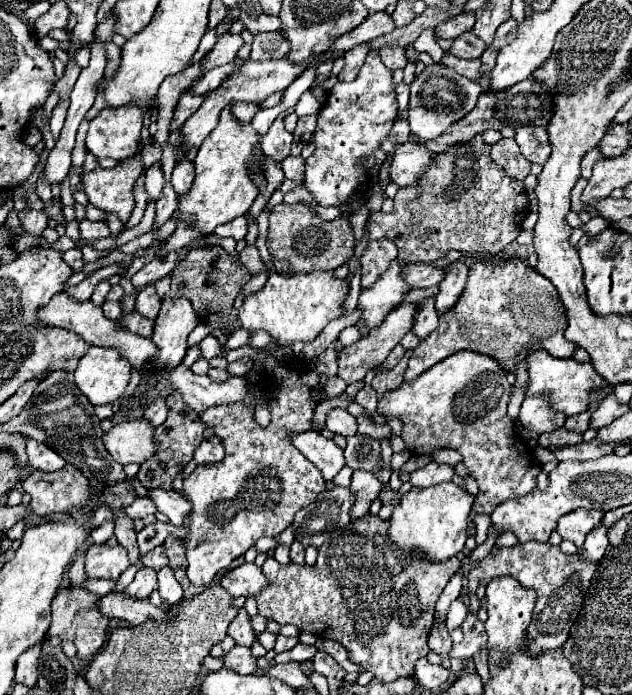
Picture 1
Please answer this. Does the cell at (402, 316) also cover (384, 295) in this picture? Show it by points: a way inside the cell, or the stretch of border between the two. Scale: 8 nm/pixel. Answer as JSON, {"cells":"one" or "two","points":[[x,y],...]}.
{"cells":"two","points":[[369,329],[378,327],[386,319],[386,316],[389,315],[391,311],[394,311],[394,308],[397,308],[401,303],[403,303]]}

